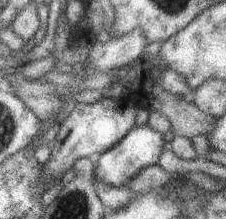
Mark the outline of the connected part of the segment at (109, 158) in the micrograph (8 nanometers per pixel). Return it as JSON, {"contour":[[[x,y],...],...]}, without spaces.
{"contour":[[[150,125],[135,127],[112,149],[95,158],[95,179],[100,179],[114,187],[128,187],[130,179],[140,175],[142,169],[156,165],[160,161],[160,155],[164,152],[164,135],[154,131]]]}

